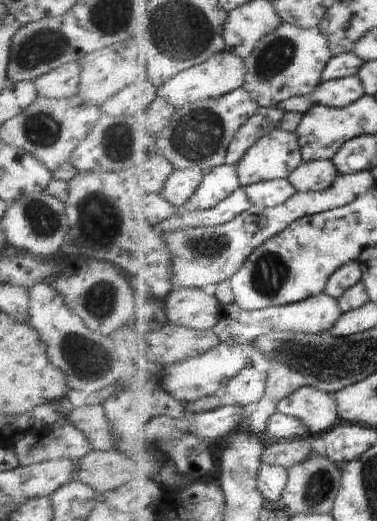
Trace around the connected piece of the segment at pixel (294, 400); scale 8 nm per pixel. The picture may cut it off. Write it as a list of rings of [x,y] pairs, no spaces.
[[[303,387],[285,398],[278,405],[278,413],[303,420],[309,428],[309,436],[331,431],[343,422],[337,396],[314,387]]]

